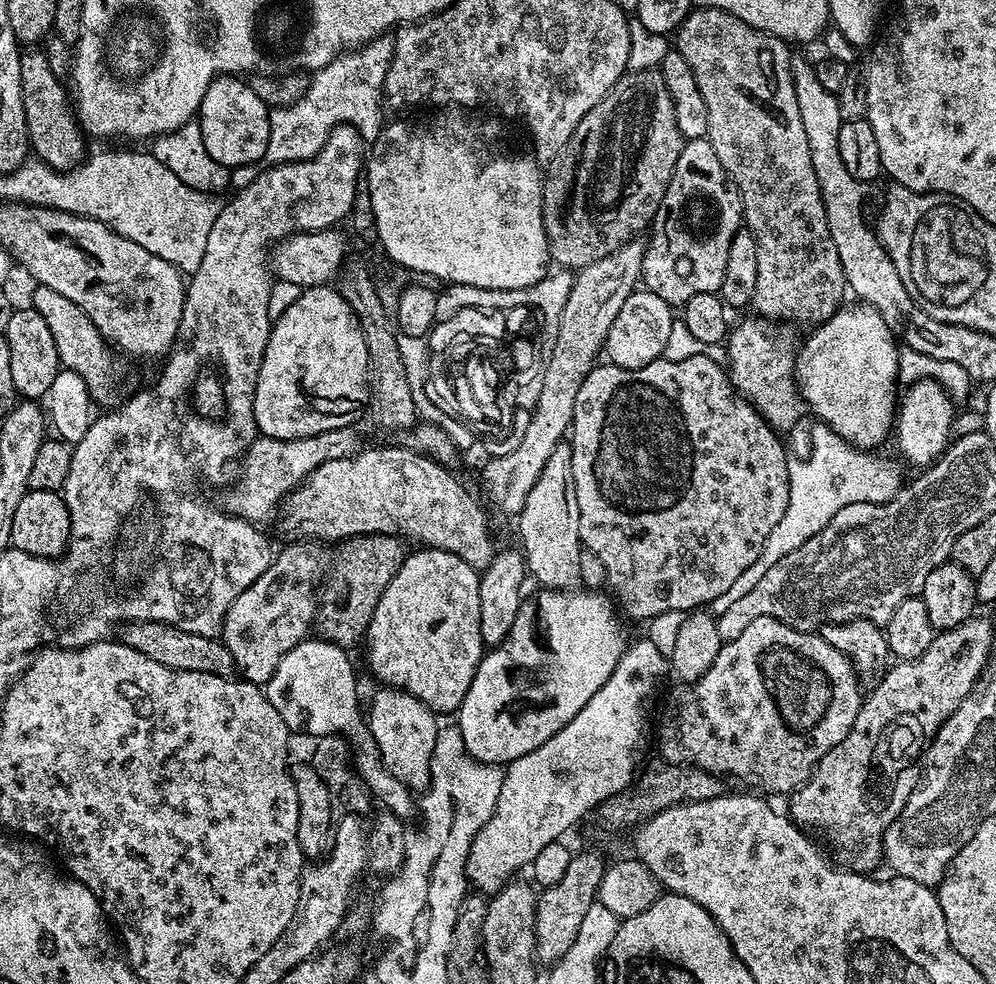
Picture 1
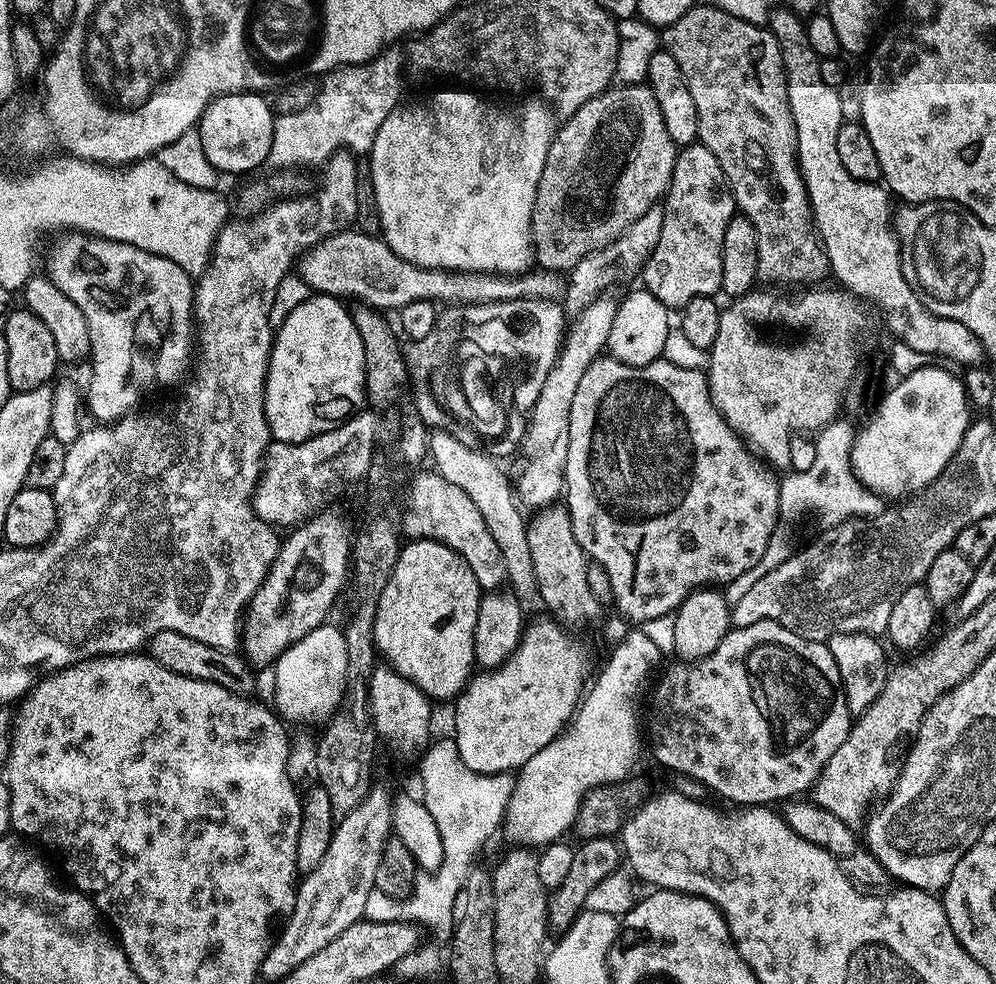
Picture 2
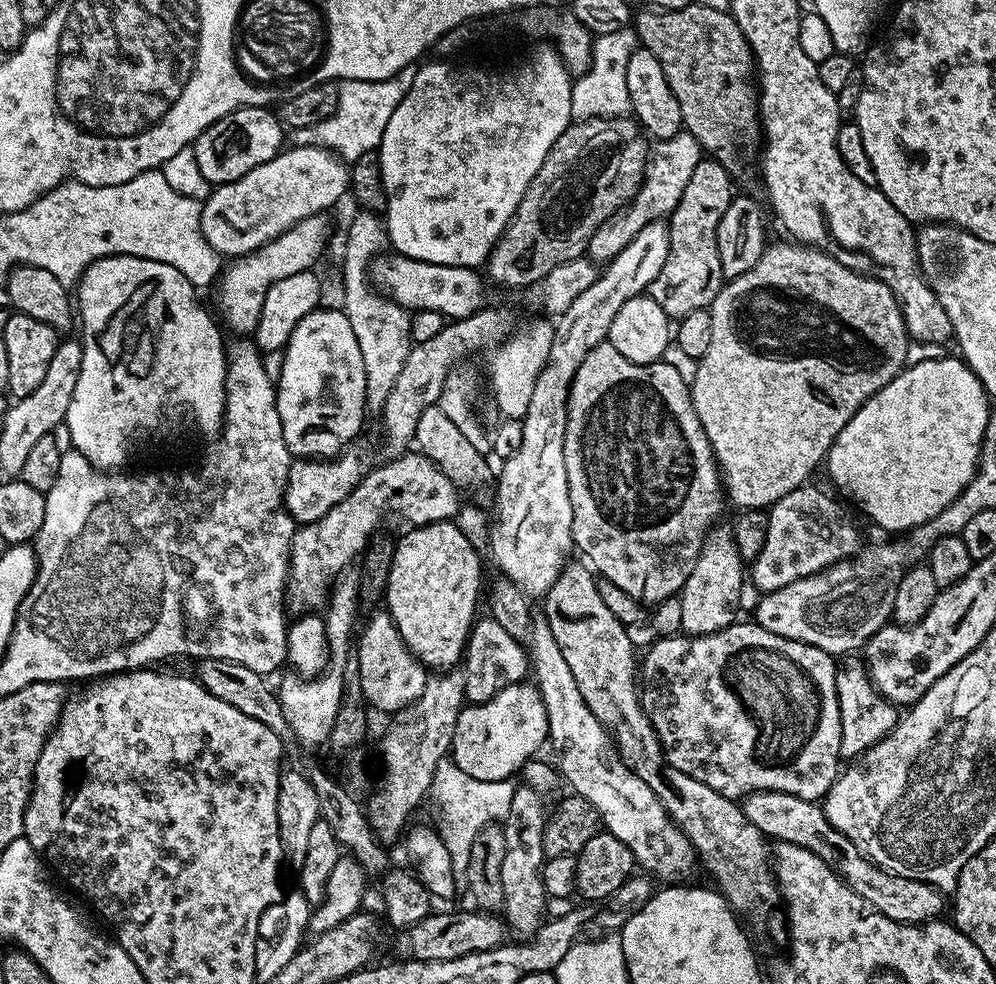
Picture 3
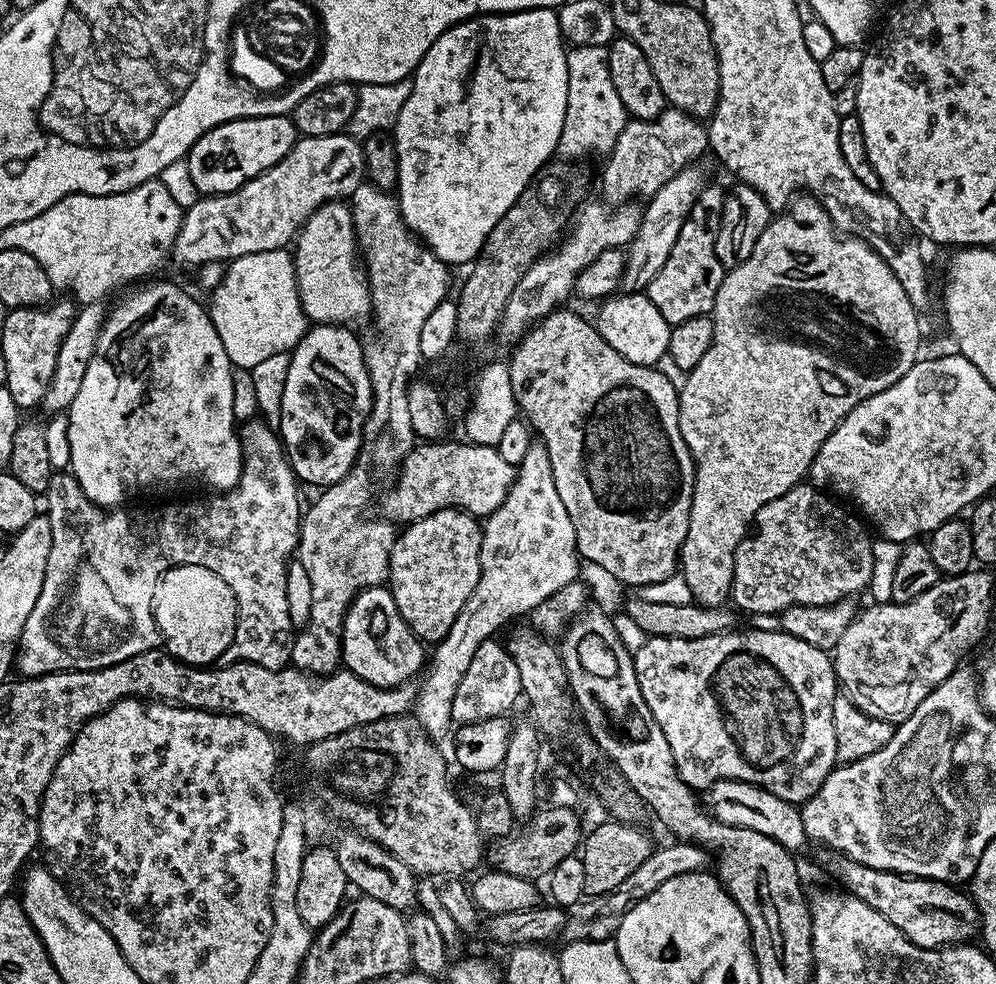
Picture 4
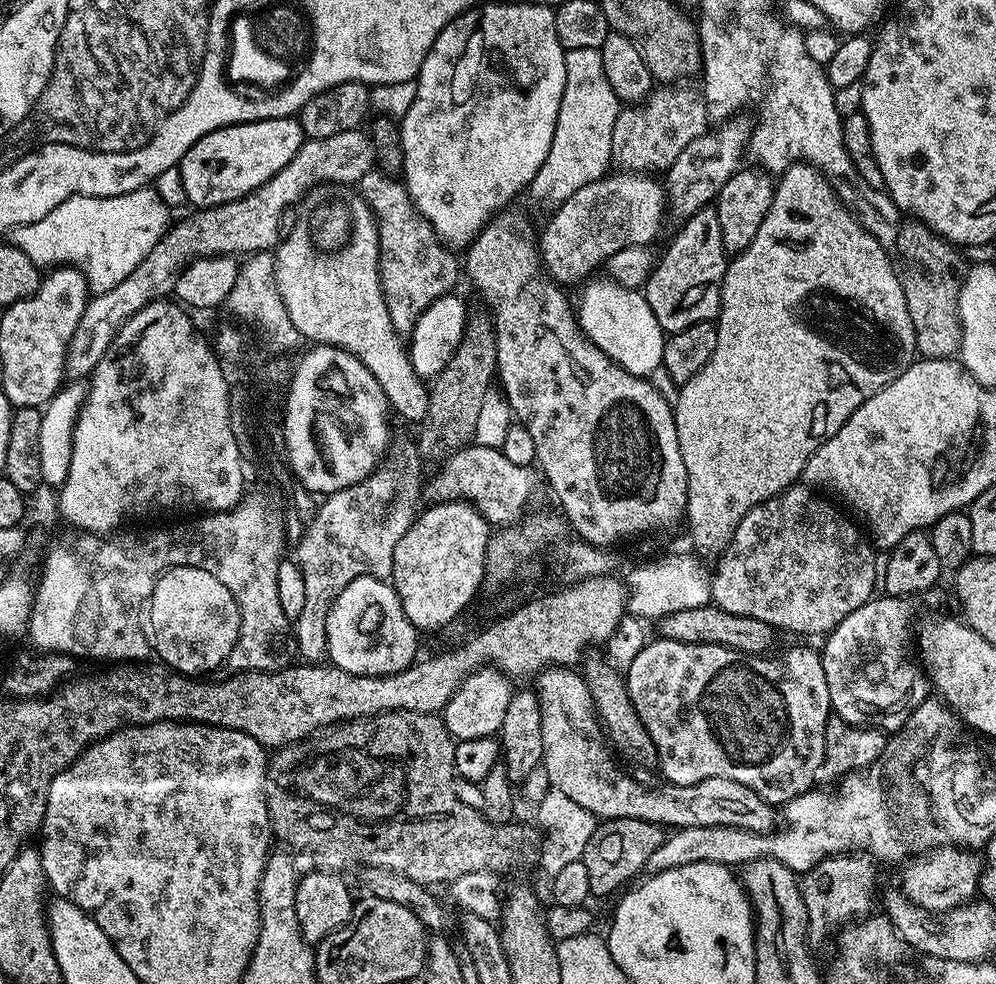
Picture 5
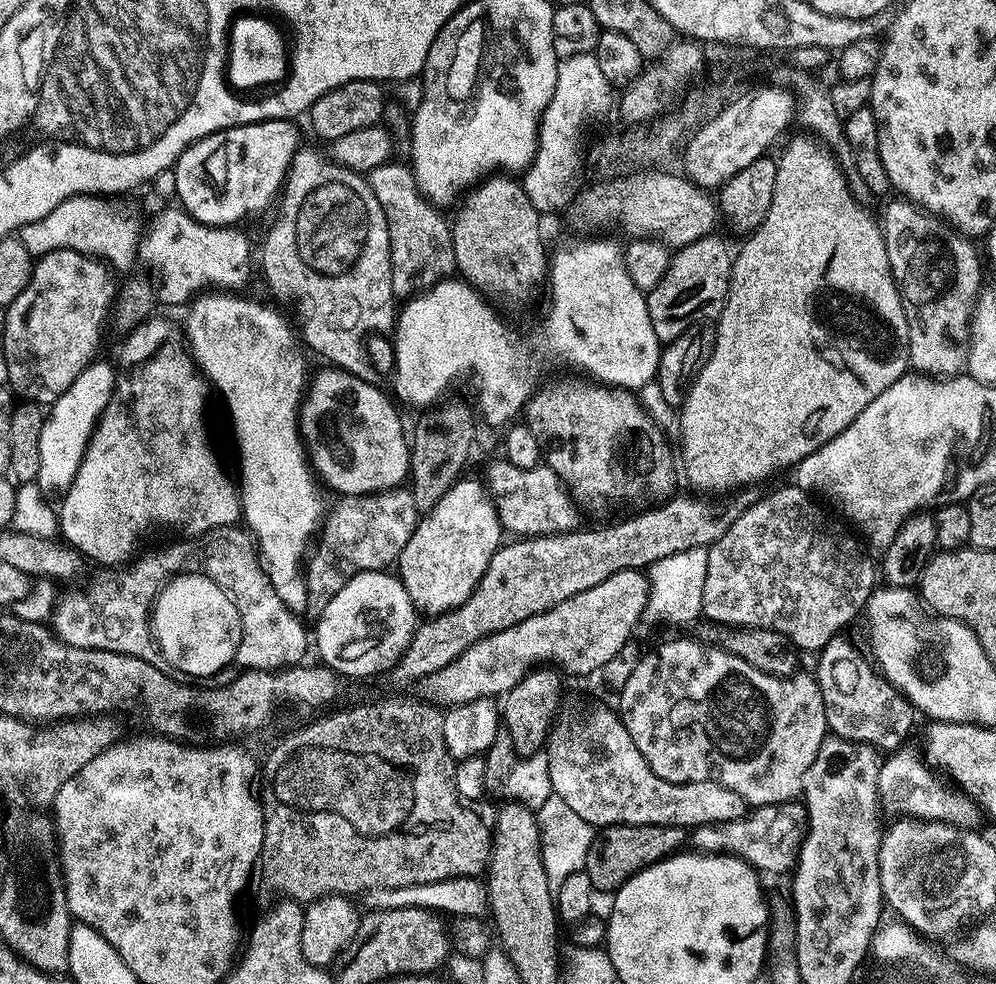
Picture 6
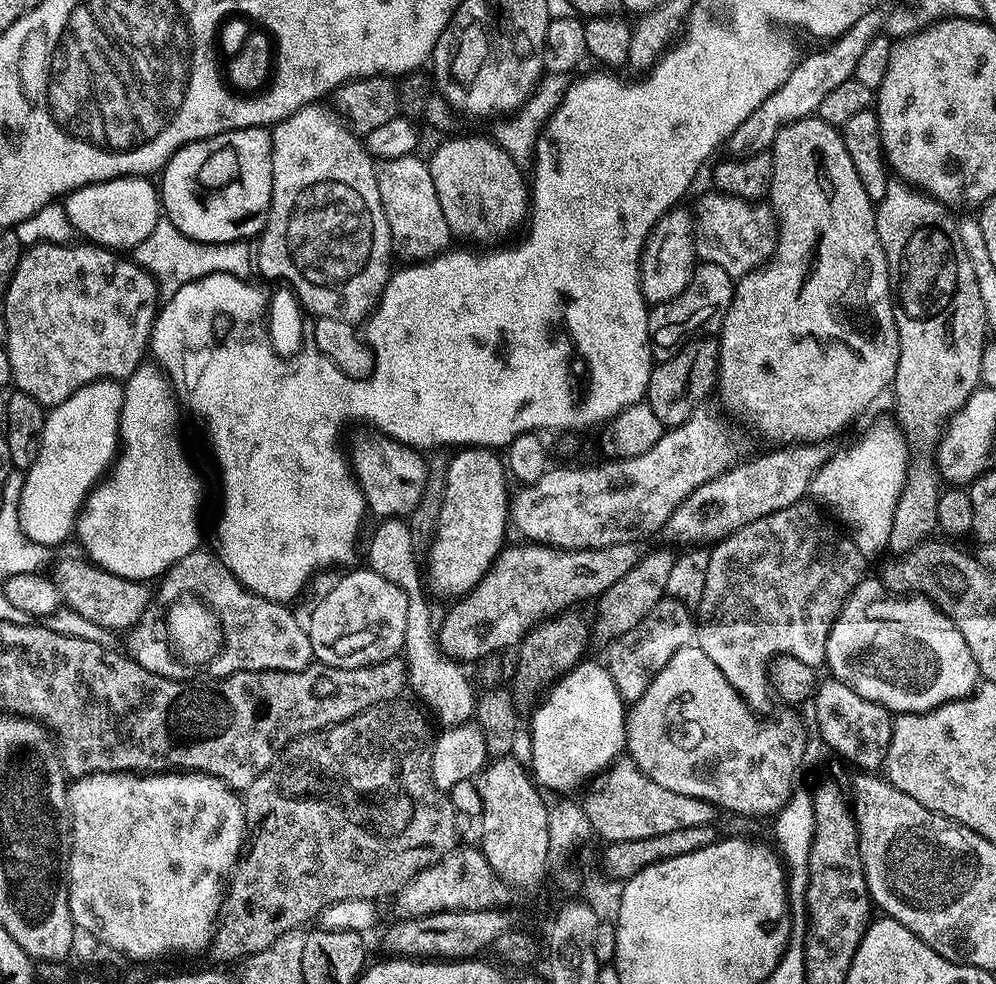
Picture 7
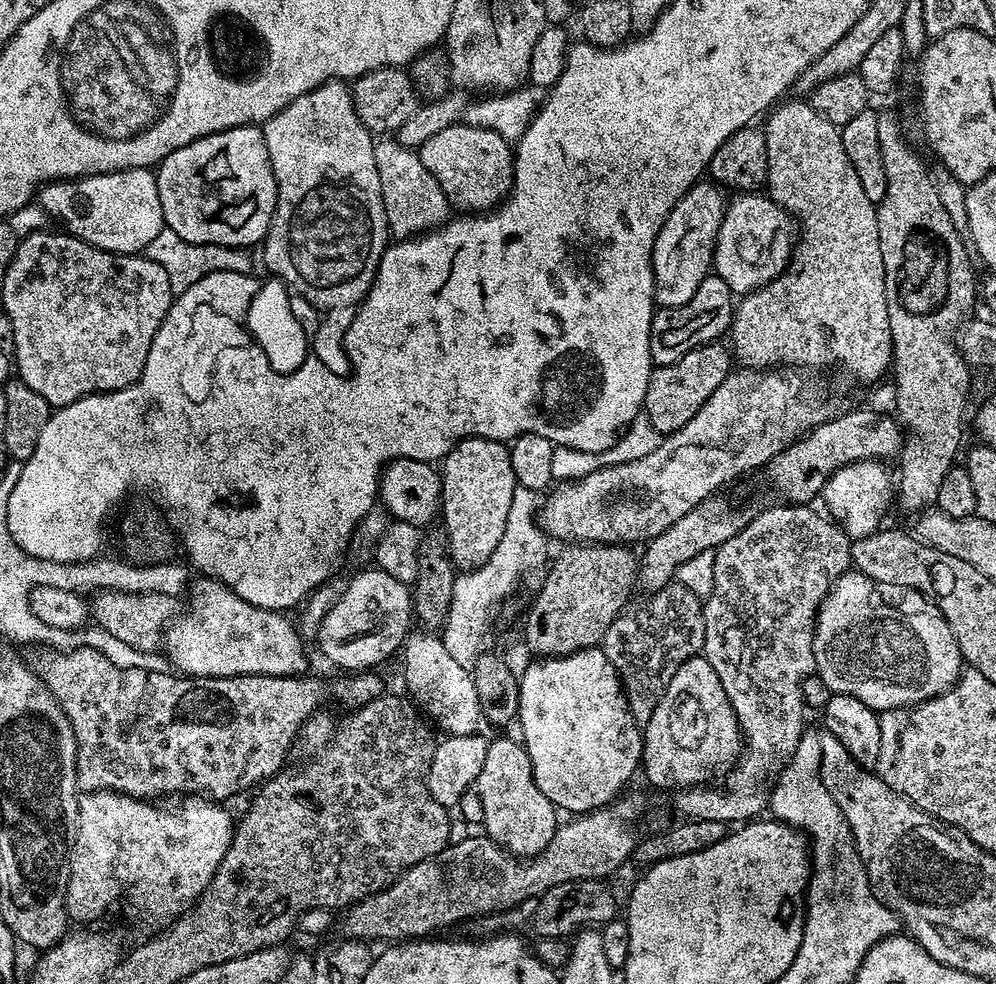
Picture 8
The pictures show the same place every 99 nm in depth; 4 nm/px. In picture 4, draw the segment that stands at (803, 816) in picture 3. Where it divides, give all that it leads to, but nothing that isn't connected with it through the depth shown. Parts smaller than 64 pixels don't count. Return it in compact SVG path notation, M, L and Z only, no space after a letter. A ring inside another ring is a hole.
M719 780L707 789L706 795L707 811L729 828L745 828L757 837L776 840L789 850L797 850L806 844L800 808L770 794L757 784L747 784L741 780ZM825 851L824 864L832 876L837 876L843 887L862 902L869 904L882 918L894 922L910 942L923 948L943 948L971 941L978 932L980 911L967 891L945 884L942 880L925 880L922 876L901 876L898 872L879 872L859 864L841 852Z

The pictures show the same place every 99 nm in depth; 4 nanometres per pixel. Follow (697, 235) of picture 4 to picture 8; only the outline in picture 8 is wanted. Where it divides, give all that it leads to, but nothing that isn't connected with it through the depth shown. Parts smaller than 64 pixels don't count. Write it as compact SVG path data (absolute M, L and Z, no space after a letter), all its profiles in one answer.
M710 274L694 290L694 298L677 308L660 308L652 317L650 326L650 358L653 365L678 362L682 354L694 350L703 344L719 341L720 336L732 327L732 313L734 311L734 294L726 282L715 274Z

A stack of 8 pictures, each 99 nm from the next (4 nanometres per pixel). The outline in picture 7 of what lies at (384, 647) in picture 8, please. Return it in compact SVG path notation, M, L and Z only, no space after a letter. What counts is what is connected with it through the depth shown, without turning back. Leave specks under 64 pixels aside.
M371 570L352 572L344 576L320 601L312 612L312 621L307 621L306 631L312 643L312 655L317 661L338 666L339 668L357 668L370 666L380 660L393 659L403 649L406 638L404 627L405 595L394 582L380 578Z

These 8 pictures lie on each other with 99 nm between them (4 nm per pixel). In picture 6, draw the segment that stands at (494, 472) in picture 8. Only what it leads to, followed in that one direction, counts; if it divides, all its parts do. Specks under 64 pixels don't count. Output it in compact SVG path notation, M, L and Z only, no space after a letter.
M457 480L431 513L419 517L414 534L410 534L410 542L406 542L398 561L400 581L406 586L406 594L410 594L417 613L431 618L462 606L482 574L486 574L490 558L501 543L500 513L485 481Z

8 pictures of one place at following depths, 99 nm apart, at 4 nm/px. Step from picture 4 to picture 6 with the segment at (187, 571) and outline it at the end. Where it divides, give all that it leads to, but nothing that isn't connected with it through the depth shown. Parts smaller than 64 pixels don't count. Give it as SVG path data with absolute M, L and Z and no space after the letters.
M181 573L164 585L153 604L152 625L157 648L169 667L190 678L212 676L230 666L241 642L241 615L235 602L212 579L196 573Z

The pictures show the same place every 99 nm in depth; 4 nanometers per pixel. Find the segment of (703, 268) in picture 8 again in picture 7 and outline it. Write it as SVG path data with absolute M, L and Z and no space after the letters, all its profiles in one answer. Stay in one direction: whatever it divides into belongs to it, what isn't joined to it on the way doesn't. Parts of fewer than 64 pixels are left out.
M673 207L650 229L640 249L640 289L649 305L673 300L688 285L698 257L694 247L694 220L683 212L683 207Z

